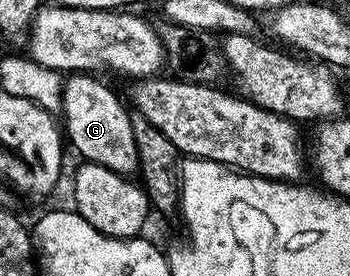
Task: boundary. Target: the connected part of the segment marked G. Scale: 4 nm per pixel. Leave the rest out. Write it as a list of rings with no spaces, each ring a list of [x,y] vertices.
[[[72,73],[63,82],[60,113],[61,116],[64,115],[62,125],[66,132],[67,144],[71,148],[73,145],[84,156],[83,160],[85,162],[110,167],[110,171],[115,173],[135,174],[139,170],[140,164],[138,163],[138,147],[134,147],[134,129],[131,114],[128,109],[126,111],[123,103],[108,86],[92,77],[95,76],[88,73]]]

